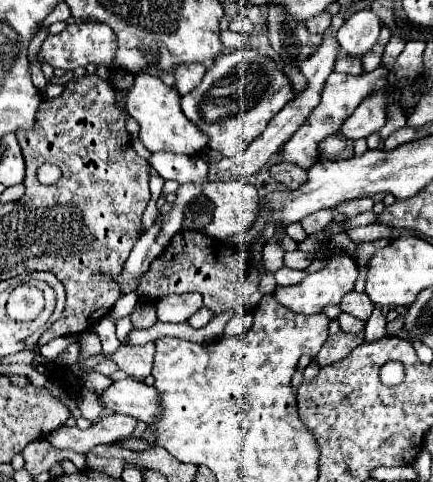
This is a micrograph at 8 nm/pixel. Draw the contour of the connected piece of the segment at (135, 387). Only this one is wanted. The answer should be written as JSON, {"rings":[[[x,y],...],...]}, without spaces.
{"rings":[[[131,377],[123,381],[115,381],[101,395],[101,401],[103,401],[103,407],[113,409],[115,413],[121,413],[121,415],[131,415],[149,427],[157,425],[163,415],[163,405],[159,401],[157,389]]]}

